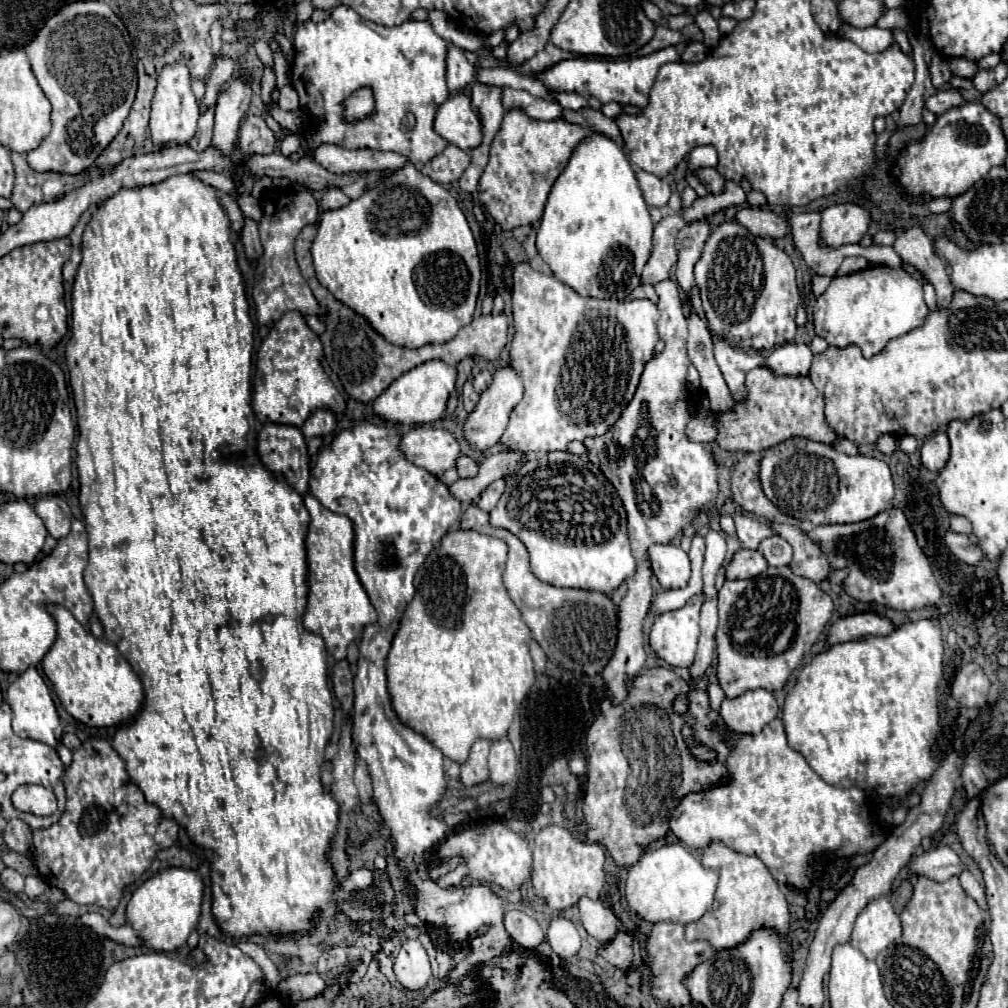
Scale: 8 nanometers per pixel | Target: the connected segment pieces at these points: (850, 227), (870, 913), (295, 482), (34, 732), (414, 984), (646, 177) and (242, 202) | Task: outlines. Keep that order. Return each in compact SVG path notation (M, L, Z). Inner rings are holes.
M837 204L821 214L819 242L823 246L839 248L843 244L857 244L869 228L869 212L857 204Z
M881 896L865 906L857 916L851 946L857 946L869 960L875 960L893 940L901 936L901 922L891 902Z
M267 422L257 436L257 450L271 472L283 474L299 494L307 492L309 456L305 438L297 426Z
M35 666L27 668L15 682L9 684L7 704L13 710L13 732L19 738L39 740L39 742L45 742L49 746L59 744L59 740L63 736L63 728L61 728L61 722L59 722L59 716L57 716L57 708L55 708L55 702L51 698L47 684L43 682L43 678L35 670Z
M405 942L395 956L395 976L409 992L423 990L431 980L431 966L425 948L419 942Z
M637 170L637 182L641 186L641 192L643 192L643 198L649 206L657 206L657 208L663 208L669 200L669 184L663 182L661 178L657 178L655 174L649 174L645 170Z
M239 196L239 206L241 206L241 210L243 210L243 214L247 218L253 218L255 222L261 220L263 212L261 212L261 204L259 204L257 198L253 198L253 196Z

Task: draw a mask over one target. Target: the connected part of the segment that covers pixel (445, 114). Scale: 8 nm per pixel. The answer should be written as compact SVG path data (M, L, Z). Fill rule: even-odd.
M463 92L451 94L437 110L435 132L461 150L473 150L481 144L481 118Z

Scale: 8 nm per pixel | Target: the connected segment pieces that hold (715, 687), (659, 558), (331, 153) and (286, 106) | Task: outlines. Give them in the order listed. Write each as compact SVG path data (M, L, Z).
M711 682L709 688L707 688L707 694L709 694L709 700L711 700L711 708L713 708L713 710L719 710L721 700L725 698L725 692L721 690L721 686L719 686L717 682Z
M655 544L649 548L649 560L659 584L669 588L685 588L691 576L691 562L687 552L675 544Z
M323 144L315 150L315 162L335 174L349 172L373 172L373 170L395 170L405 164L405 158L397 152L381 152L371 148L343 148L335 144Z
M290 84L281 89L278 106L286 111L299 109L299 98L297 92Z

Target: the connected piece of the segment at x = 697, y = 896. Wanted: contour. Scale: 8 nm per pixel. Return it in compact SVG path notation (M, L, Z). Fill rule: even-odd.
M665 844L659 850L647 850L641 860L629 868L625 898L631 912L645 922L681 922L685 926L709 910L717 878L717 870L703 868L703 864L683 844Z

